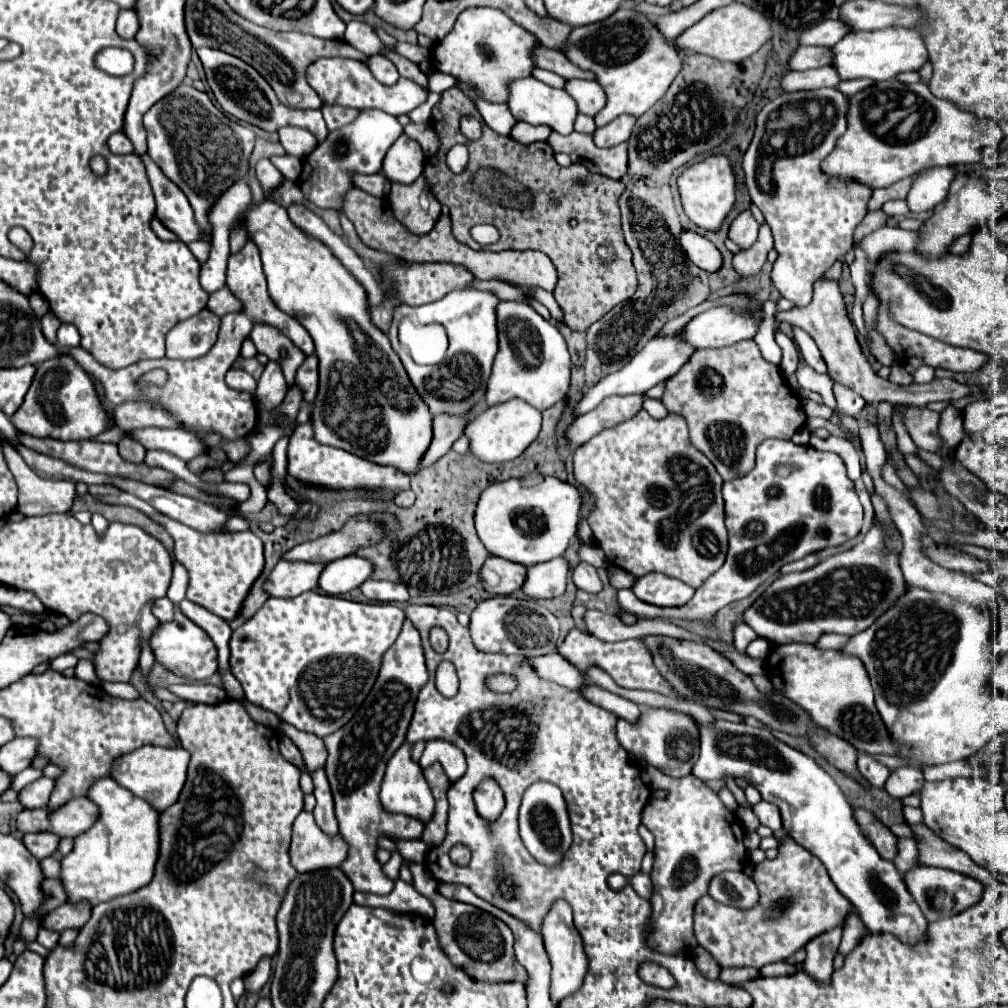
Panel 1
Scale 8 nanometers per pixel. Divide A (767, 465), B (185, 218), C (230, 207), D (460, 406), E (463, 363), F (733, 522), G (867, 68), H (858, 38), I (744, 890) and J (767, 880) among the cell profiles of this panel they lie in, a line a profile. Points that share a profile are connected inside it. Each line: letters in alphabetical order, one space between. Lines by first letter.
A F
B
C
D E
G H
I
J

